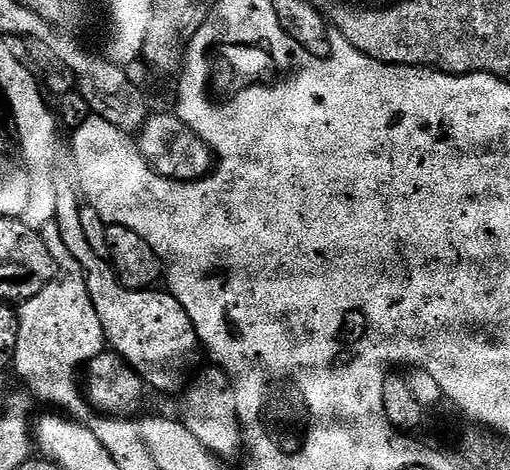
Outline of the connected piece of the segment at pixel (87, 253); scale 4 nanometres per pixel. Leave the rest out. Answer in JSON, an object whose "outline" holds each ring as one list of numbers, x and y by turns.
{"outline":[[60,177,56,180,58,198,55,225,58,233,62,233,62,242,66,249,70,249,74,261,82,265,86,289,90,293,90,301,94,301,94,313,98,313,98,321,102,321,105,344,115,354,122,356,151,390,153,387,168,395,175,391,183,392,198,352,196,330,186,309,182,309,182,305,167,290,131,291,120,284,111,262,105,256,94,253,86,232,82,230,82,196,77,184,68,179]]}

